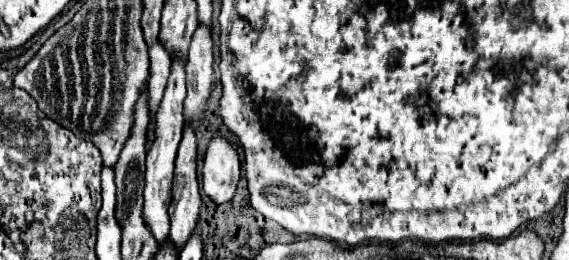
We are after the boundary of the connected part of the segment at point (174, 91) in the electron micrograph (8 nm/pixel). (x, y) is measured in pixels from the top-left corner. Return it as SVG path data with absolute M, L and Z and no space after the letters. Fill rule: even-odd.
M172 58L170 64L170 78L164 90L164 98L156 112L156 128L154 128L154 142L146 156L146 188L144 188L144 220L152 230L156 242L164 242L168 238L170 220L168 220L168 206L170 206L170 190L174 178L174 160L176 150L182 140L182 126L184 126L184 96L186 96L186 70L180 58Z

